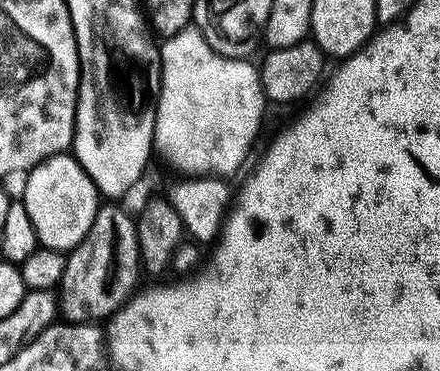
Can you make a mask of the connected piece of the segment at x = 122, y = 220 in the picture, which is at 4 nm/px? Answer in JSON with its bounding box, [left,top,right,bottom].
[59,205,142,323]

